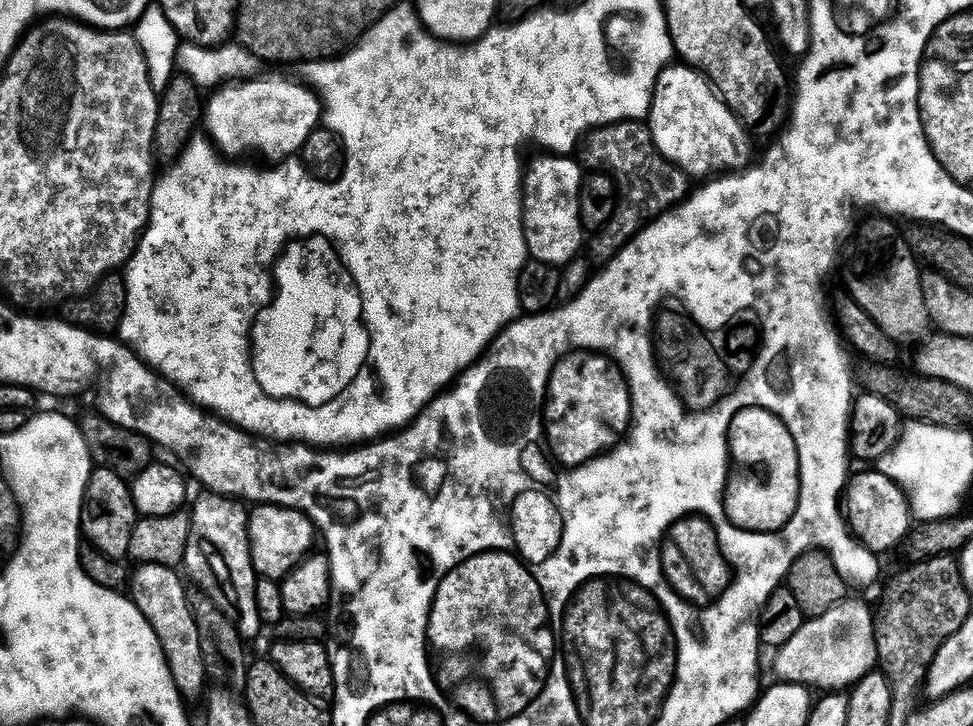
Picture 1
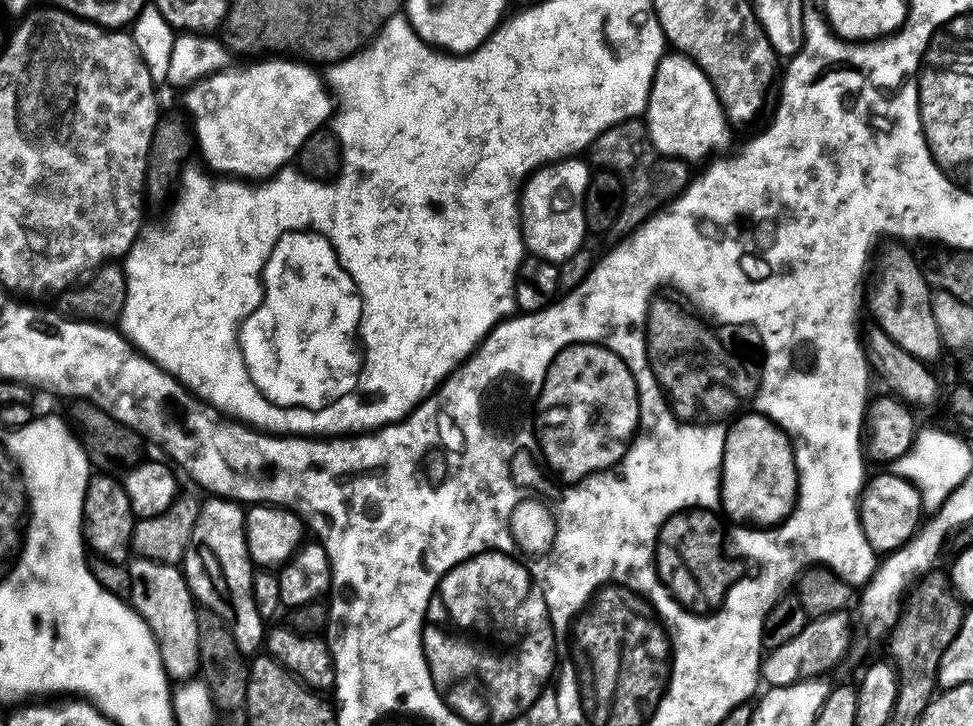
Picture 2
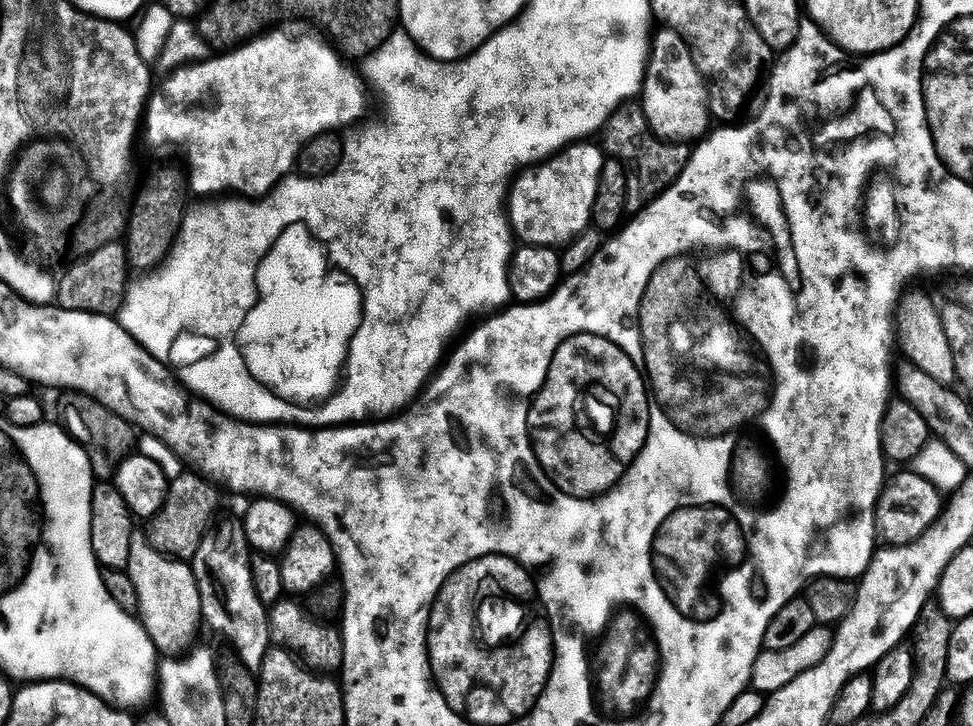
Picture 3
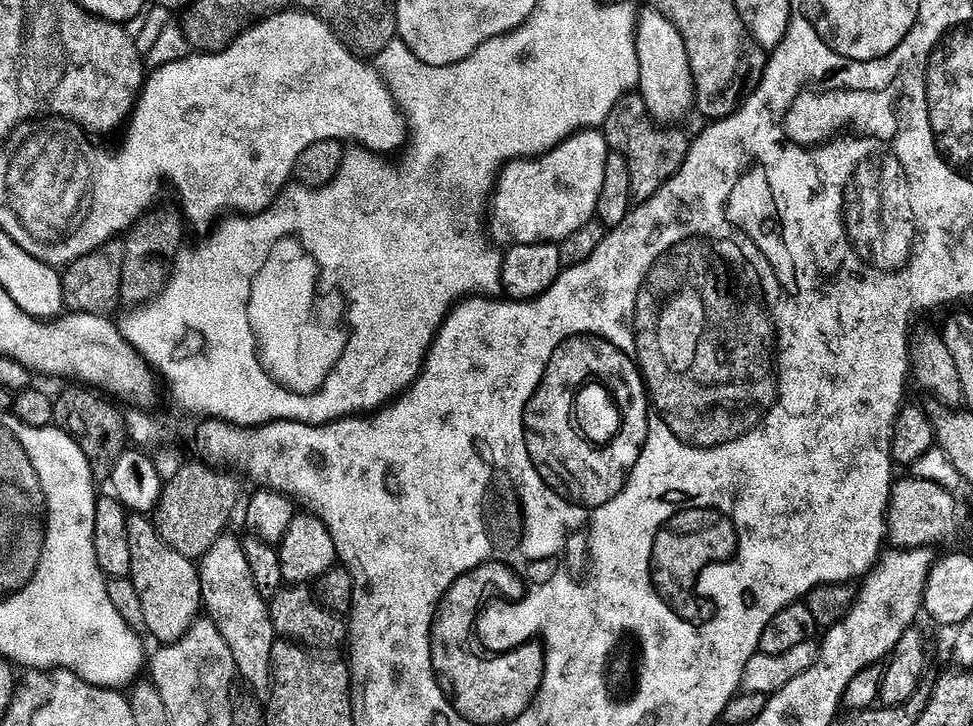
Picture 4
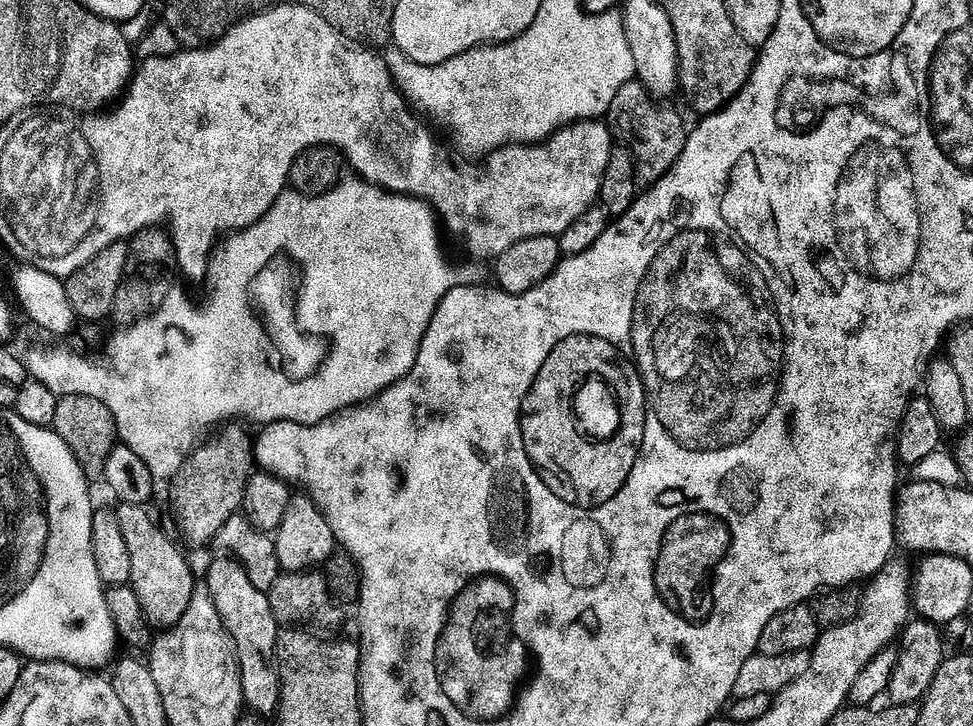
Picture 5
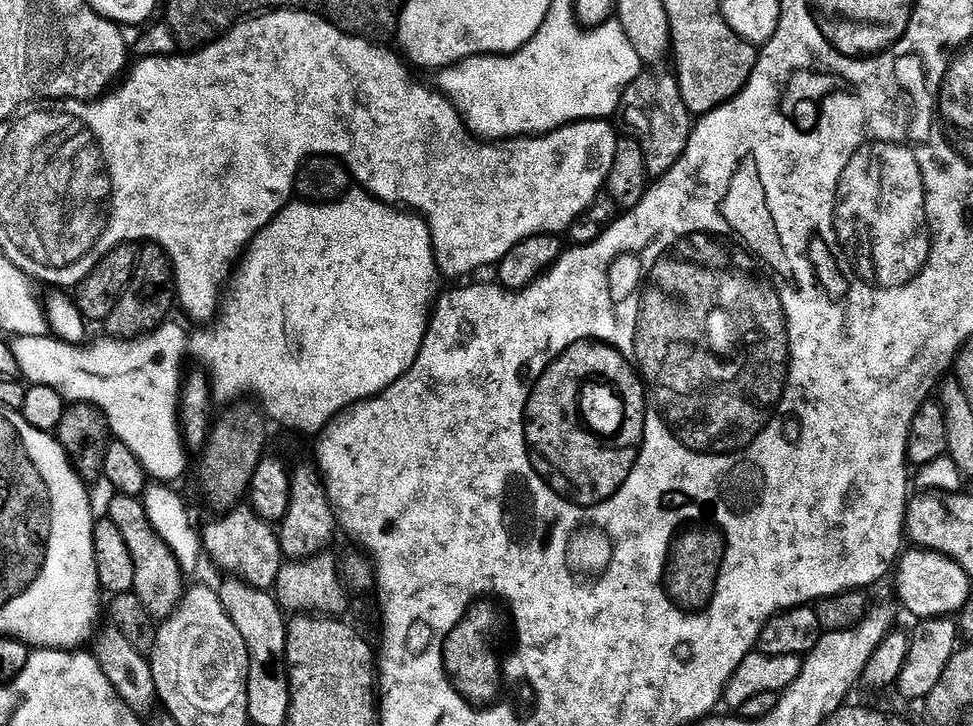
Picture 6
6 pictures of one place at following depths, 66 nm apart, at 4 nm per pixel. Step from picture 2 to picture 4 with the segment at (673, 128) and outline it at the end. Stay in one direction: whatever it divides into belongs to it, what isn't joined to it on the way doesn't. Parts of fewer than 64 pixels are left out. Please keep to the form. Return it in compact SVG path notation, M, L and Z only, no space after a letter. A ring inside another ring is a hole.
M641 11L636 27L636 49L640 67L638 92L644 97L653 120L664 125L686 119L696 108L696 88L692 84L690 58L686 54L686 42L682 42L682 34L678 34L678 30L662 13Z

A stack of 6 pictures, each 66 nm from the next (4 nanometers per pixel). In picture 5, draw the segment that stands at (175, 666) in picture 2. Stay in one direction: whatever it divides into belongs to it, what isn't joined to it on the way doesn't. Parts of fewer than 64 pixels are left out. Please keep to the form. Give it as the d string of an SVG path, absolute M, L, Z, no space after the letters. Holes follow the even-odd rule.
M123 504L115 509L122 526L122 539L126 542L126 550L130 550L130 587L141 603L142 614L153 630L172 630L186 614L190 602L194 598L198 581L192 577L192 568L188 560L168 541L167 536L152 521L147 507Z

